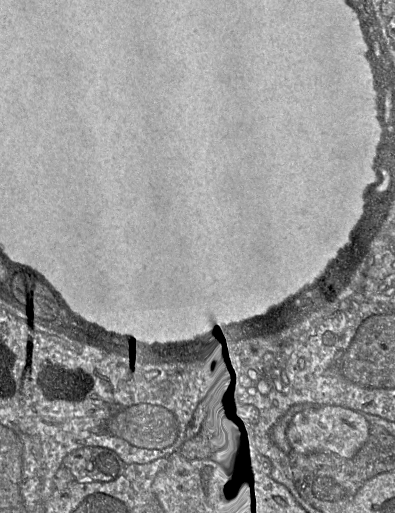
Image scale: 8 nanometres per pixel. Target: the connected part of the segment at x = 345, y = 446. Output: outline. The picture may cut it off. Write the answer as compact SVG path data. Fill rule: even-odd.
M315 406L296 413L286 429L292 452L328 452L344 459L353 457L369 437L370 424L363 414L341 406Z

